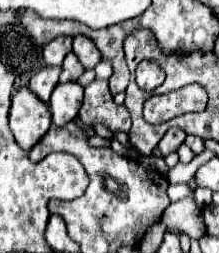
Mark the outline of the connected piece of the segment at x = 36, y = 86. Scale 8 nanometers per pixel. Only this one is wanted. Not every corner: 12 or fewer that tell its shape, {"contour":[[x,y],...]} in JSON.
{"contour":[[42,68],[30,78],[28,88],[42,100],[50,94],[60,78],[60,68]]}

